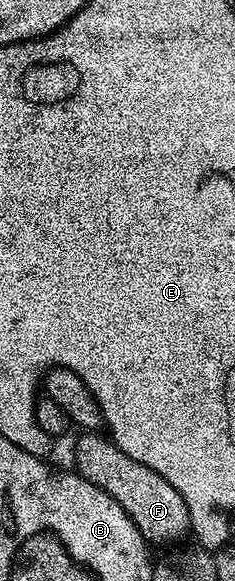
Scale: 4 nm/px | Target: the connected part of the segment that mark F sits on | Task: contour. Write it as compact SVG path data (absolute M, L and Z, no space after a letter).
M85 431L79 437L75 443L76 472L117 500L148 544L170 546L188 536L191 527L189 509L181 493L167 479L145 464L130 459L108 436L100 432Z

